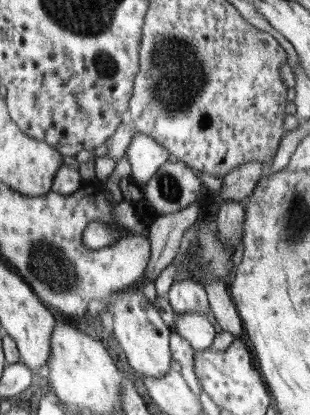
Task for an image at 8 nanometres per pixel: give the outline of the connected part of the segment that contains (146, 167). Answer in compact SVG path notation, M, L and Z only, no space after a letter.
M136 132L125 151L132 170L131 179L143 186L164 165L173 160L171 153L153 137Z

